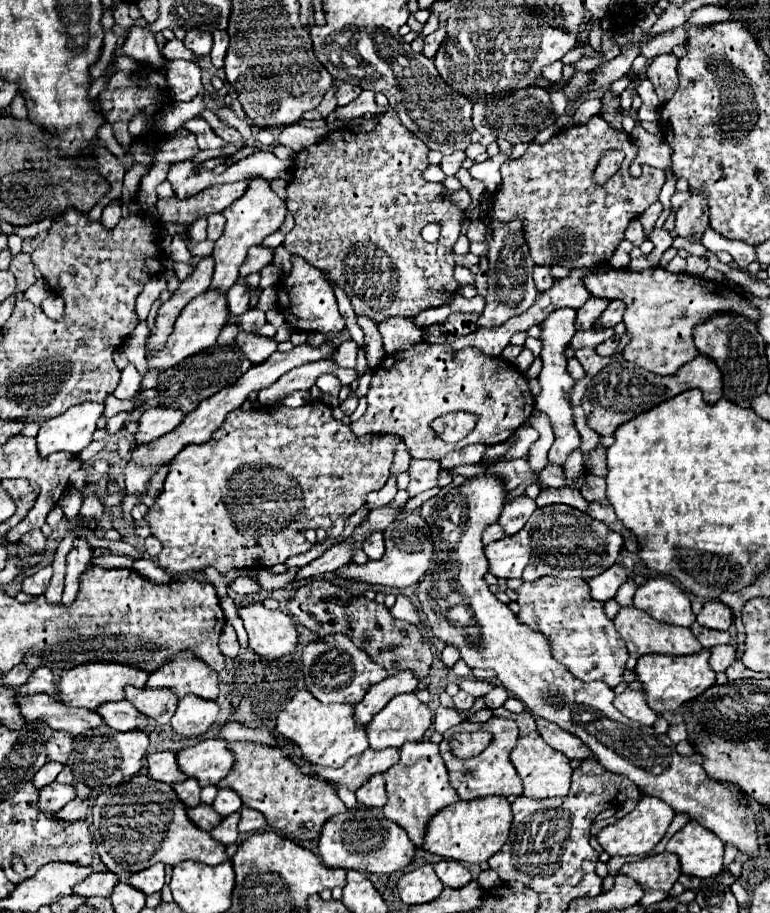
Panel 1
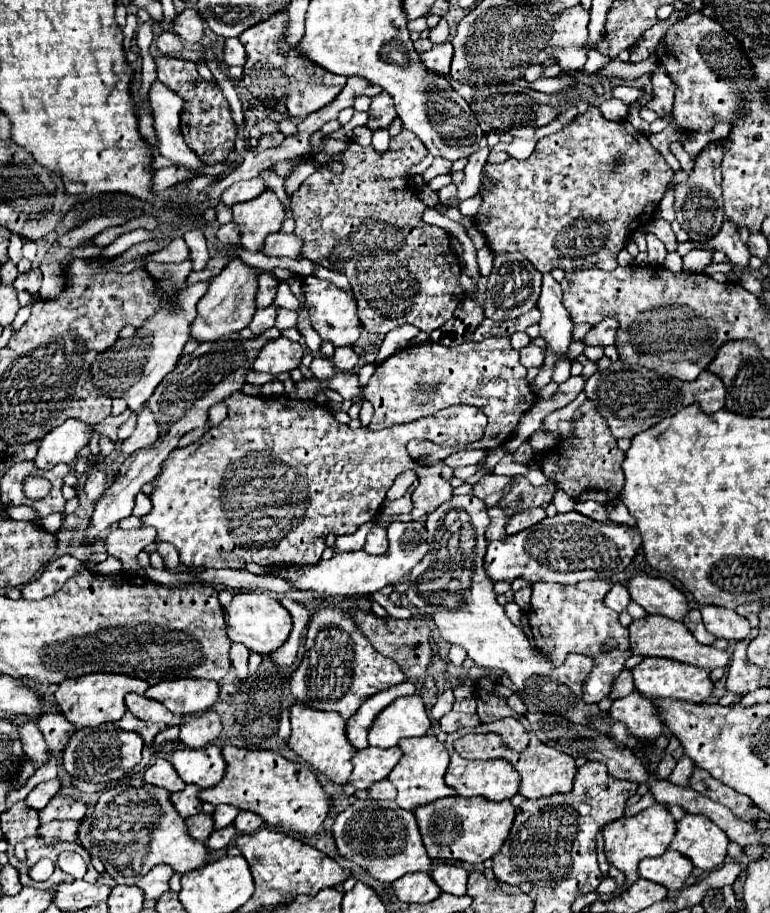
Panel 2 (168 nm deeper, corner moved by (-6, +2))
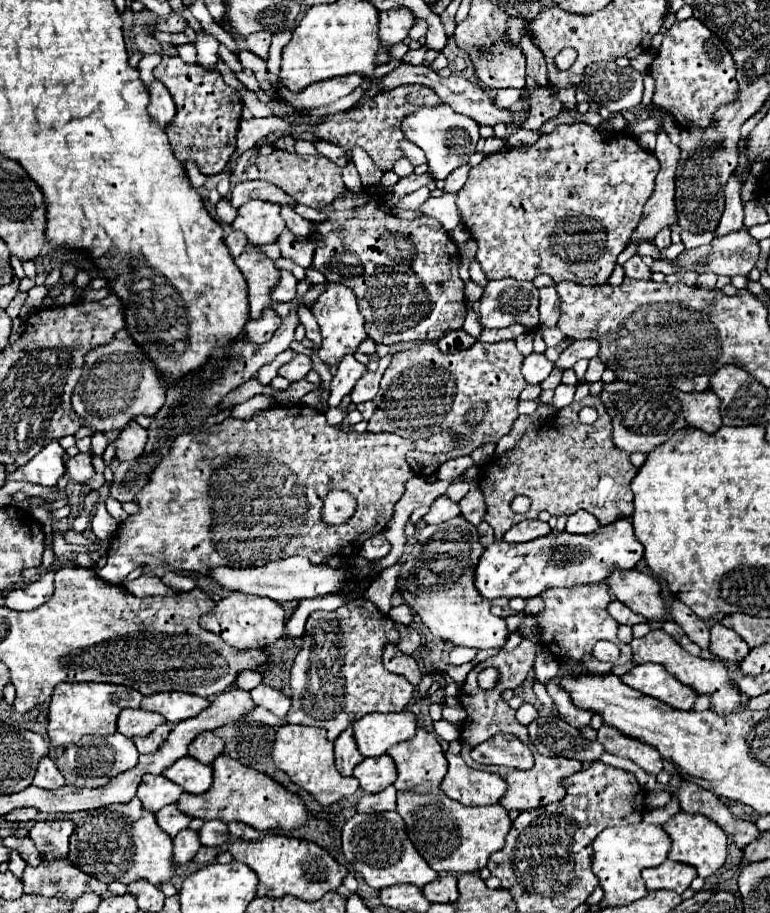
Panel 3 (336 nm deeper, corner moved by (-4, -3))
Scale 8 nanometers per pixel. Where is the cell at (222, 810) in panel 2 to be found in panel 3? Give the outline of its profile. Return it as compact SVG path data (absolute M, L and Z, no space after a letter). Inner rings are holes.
M206 821L204 827L200 829L198 837L200 837L200 843L206 845L206 847L220 847L228 839L226 823L222 823L222 821Z

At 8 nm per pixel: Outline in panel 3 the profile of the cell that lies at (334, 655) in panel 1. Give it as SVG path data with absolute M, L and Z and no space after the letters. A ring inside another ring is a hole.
M356 597L338 607L336 611L314 611L306 621L306 633L302 637L302 649L296 655L292 675L290 675L290 689L292 689L292 707L284 719L278 719L274 715L268 715L268 725L280 727L280 725L310 725L310 727L322 727L326 729L326 737L330 741L336 741L336 737L356 719L368 715L368 713L398 713L404 711L414 687L402 679L400 675L394 675L382 667L382 653L388 643L400 641L400 633L394 627L394 621L378 611L378 607L364 599Z

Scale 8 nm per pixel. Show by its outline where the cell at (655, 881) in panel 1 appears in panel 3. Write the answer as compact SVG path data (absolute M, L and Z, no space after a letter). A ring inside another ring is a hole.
M666 859L660 867L656 869L644 869L642 871L642 879L646 883L648 891L658 891L658 889L670 889L676 893L684 893L692 879L696 879L698 873L694 871L694 867Z

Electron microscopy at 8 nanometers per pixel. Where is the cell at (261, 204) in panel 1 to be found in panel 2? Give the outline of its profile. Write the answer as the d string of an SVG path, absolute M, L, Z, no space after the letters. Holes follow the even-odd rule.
M264 190L254 200L232 206L234 220L240 226L240 246L248 252L258 252L268 234L280 230L284 222L284 206L272 190Z

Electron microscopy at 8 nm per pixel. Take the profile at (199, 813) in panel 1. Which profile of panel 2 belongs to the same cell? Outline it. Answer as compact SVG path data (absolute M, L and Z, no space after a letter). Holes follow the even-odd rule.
M200 812L200 814L190 816L190 818L186 820L186 826L188 826L188 832L190 832L196 840L206 842L208 836L212 834L212 830L214 830L214 820L212 820L210 814Z

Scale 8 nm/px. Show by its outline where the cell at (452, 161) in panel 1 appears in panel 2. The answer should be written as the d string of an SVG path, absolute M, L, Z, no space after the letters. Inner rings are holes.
M434 158L432 166L430 166L428 170L424 170L424 172L422 172L422 176L424 176L424 180L428 182L428 180L432 180L432 178L434 178L434 176L438 176L438 174L450 174L450 170L452 170L452 162L450 162L450 160Z

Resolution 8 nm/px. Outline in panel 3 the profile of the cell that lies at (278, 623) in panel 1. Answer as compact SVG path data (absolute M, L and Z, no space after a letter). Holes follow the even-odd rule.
M228 593L228 597L218 601L216 607L208 615L202 615L202 619L200 619L200 627L220 635L226 643L230 643L232 647L238 647L238 649L246 649L246 647L254 647L254 645L270 647L280 637L284 637L284 625L286 625L286 613L278 603L274 603L272 599L262 599L256 595L242 595L242 593Z

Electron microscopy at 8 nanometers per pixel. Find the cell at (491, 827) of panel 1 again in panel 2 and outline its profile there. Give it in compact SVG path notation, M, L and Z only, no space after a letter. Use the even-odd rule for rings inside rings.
M452 796L436 800L430 802L428 806L418 806L414 814L430 858L442 858L442 860L454 858L468 864L482 864L484 860L498 854L514 822L514 806L510 804L510 800L494 802L482 796L476 798Z

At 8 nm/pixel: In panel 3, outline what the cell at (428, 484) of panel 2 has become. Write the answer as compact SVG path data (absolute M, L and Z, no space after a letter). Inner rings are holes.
M438 497L434 501L434 505L430 507L428 515L424 517L424 521L430 525L440 525L452 517L458 517L458 515L460 515L460 507L454 501L450 501L448 497Z

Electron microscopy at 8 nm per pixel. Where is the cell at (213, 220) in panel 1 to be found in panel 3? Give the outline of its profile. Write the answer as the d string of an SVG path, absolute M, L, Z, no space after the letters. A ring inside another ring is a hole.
M232 231L232 233L226 237L226 245L228 245L232 257L238 257L238 255L244 251L244 247L248 245L248 239L246 239L246 235L240 233L240 231Z

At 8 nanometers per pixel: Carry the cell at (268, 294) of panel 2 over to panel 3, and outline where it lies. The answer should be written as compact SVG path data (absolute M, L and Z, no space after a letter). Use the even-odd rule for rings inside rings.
M284 271L278 287L272 291L272 299L274 301L290 301L290 299L294 299L296 297L296 285L298 285L298 279L290 271Z

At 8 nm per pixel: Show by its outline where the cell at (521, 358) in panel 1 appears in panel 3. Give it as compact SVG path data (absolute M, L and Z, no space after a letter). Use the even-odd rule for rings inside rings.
M538 353L528 355L522 363L522 375L530 385L540 385L552 373L552 369L554 365L544 355Z

